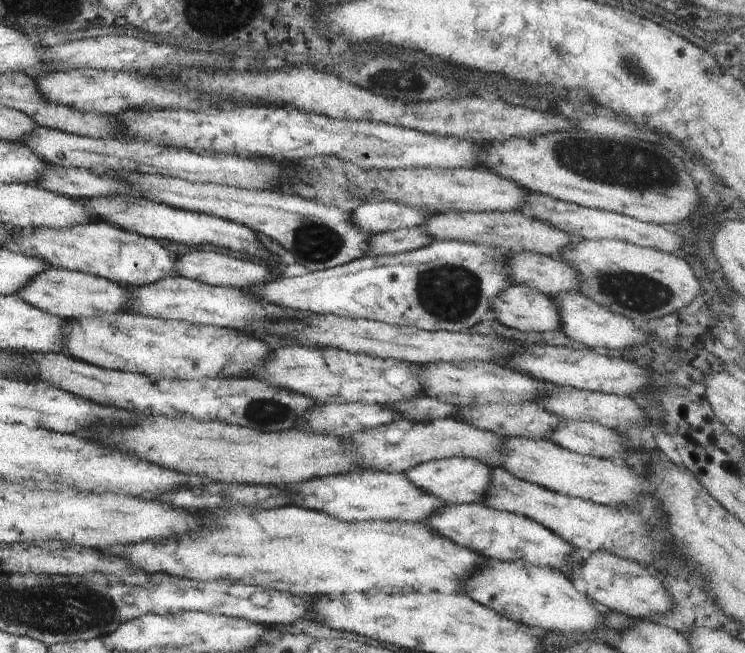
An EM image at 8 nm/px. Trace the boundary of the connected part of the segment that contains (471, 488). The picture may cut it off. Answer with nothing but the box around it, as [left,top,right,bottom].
[404,457,491,505]

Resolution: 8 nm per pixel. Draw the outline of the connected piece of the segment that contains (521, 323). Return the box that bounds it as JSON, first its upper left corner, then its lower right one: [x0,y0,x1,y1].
[489,285,560,333]

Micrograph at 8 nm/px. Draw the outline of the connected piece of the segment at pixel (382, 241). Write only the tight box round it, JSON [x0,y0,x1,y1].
[366,227,432,257]

